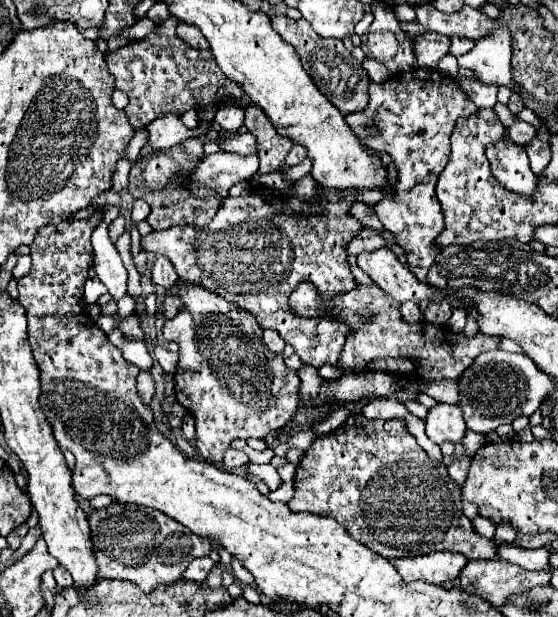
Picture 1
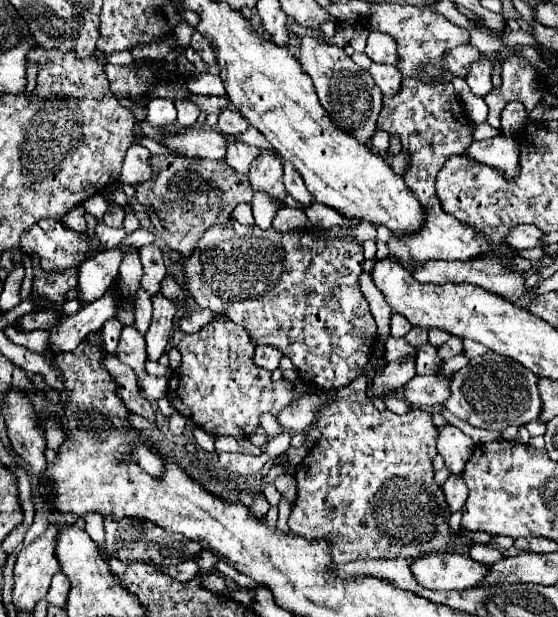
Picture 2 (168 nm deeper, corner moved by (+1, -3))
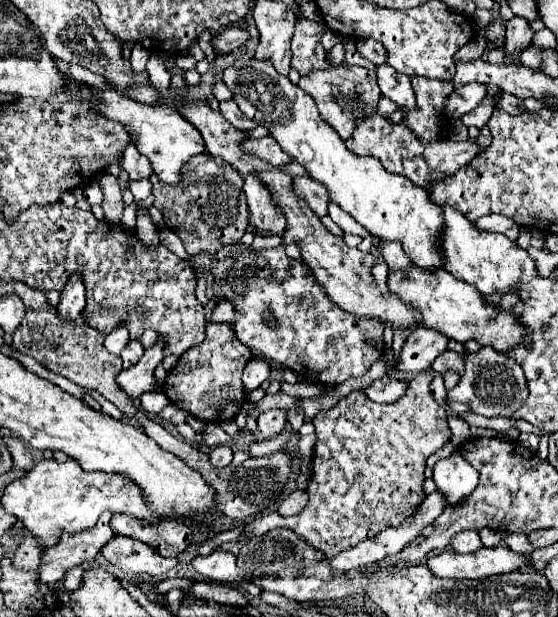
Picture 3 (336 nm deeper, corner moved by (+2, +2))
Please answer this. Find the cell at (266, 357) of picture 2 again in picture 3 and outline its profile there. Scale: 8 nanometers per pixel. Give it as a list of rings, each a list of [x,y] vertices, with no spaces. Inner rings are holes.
[[[250,359],[246,369],[244,369],[244,375],[242,375],[242,381],[244,381],[244,387],[246,387],[246,393],[250,393],[252,389],[256,389],[262,381],[266,381],[270,377],[270,371],[272,371],[272,365],[266,361],[266,359]]]

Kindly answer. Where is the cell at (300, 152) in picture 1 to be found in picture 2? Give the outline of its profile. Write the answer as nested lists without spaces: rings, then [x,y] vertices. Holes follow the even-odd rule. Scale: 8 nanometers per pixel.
[[[285,162],[285,188],[287,188],[287,192],[301,204],[301,206],[311,206],[315,200],[313,200],[313,196],[309,194],[309,190],[305,188],[305,184],[303,184],[303,178],[301,178],[301,174],[297,174],[297,170],[293,170],[293,166],[289,166],[289,162]]]

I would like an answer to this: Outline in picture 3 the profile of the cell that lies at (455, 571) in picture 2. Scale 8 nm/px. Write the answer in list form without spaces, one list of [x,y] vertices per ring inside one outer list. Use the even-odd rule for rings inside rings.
[[[492,547],[492,549],[478,549],[476,553],[460,555],[442,551],[426,561],[432,575],[442,579],[484,579],[490,575],[510,573],[518,569],[526,569],[528,557],[514,553],[512,549]]]

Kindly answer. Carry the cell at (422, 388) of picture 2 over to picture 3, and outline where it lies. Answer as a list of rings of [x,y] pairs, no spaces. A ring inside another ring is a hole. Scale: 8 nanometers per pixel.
[[[380,377],[368,389],[362,389],[376,403],[394,403],[408,389],[408,383],[398,377]]]

